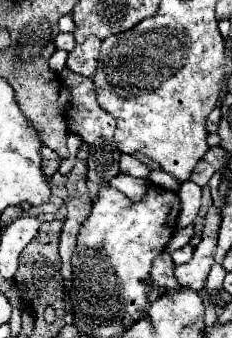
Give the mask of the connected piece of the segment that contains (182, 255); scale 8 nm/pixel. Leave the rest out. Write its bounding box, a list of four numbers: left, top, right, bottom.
[172,244,194,266]

